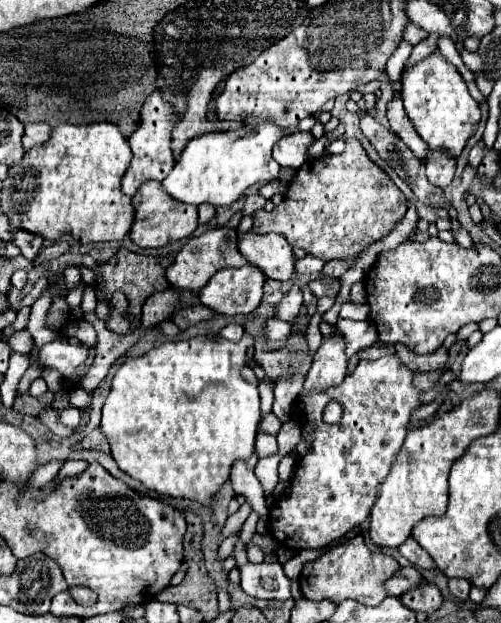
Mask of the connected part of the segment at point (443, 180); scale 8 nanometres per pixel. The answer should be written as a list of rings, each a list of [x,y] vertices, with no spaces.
[[[433,151],[427,159],[425,159],[425,167],[427,167],[427,177],[429,181],[443,189],[453,181],[455,175],[455,157],[451,159],[451,155],[447,151]]]

